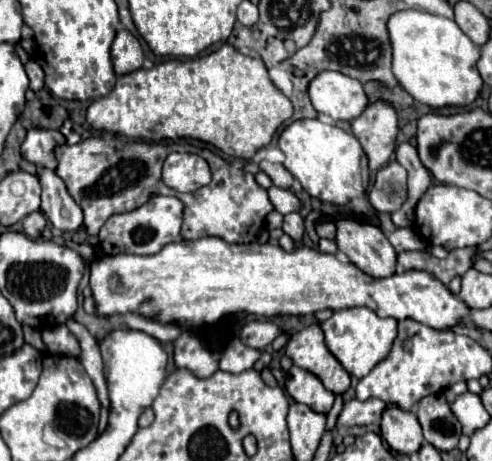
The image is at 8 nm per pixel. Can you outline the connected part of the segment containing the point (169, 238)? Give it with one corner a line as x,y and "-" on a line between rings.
152,196
144,206
114,214
100,230
100,248
104,254
156,254
168,242
178,242
182,226
182,202
172,196

